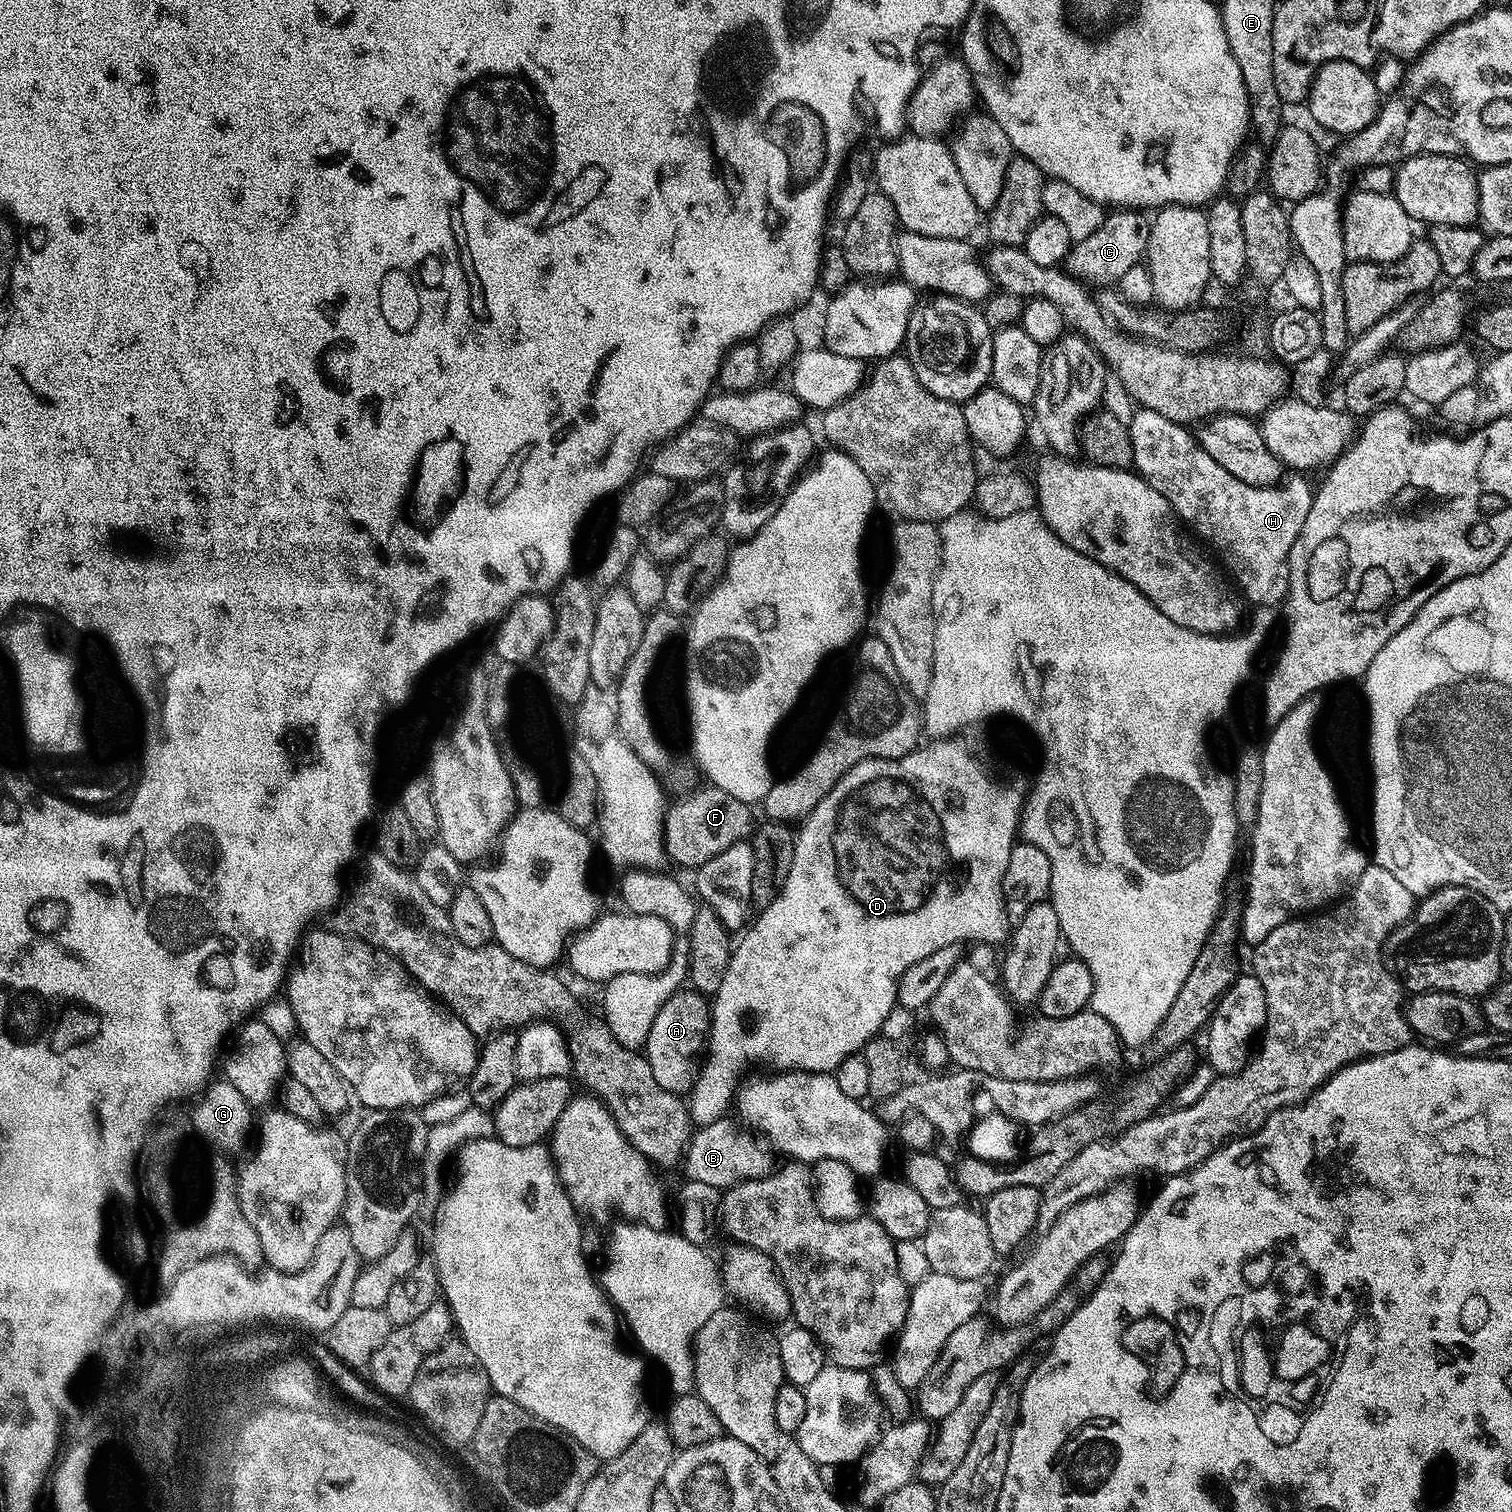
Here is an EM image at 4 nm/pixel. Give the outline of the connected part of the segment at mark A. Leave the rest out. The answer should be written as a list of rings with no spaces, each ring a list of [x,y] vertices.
[[[682,988],[667,999],[658,1010],[644,1045],[644,1055],[657,1083],[679,1096],[691,1089],[696,1066],[693,1057],[703,1049],[710,1027],[711,1007],[703,993]]]

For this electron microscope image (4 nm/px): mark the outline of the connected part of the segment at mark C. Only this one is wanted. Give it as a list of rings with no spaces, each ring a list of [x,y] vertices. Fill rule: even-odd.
[[[1135,208],[1109,211],[1104,217],[1102,226],[1098,226],[1098,230],[1090,234],[1090,238],[1073,243],[1072,249],[1068,251],[1068,257],[1063,262],[1063,267],[1085,285],[1115,285],[1122,278],[1122,274],[1130,270],[1130,266],[1141,263],[1145,259],[1151,229],[1149,217],[1143,211]]]

